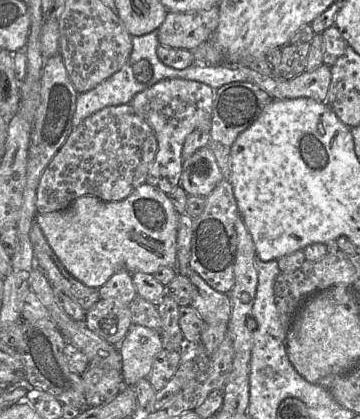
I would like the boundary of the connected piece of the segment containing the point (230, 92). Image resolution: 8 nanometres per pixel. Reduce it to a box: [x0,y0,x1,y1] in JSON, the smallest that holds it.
[208,82,273,181]

